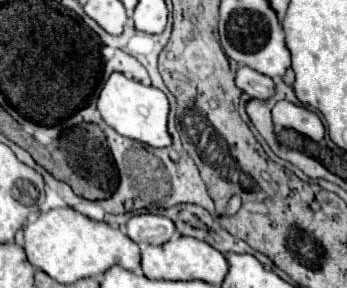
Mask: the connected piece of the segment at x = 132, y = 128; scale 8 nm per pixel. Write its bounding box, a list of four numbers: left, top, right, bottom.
[98,73,172,147]

